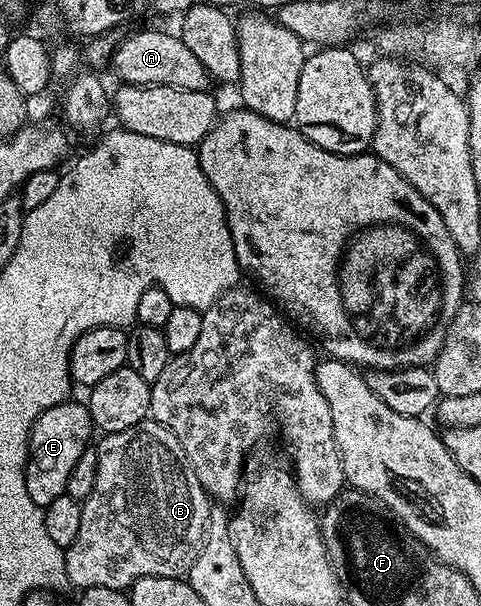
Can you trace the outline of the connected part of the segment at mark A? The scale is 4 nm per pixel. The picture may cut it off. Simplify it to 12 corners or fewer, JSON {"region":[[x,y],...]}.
{"region":[[137,31],[111,71],[134,87],[209,91],[180,34]]}

